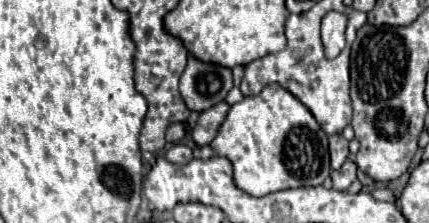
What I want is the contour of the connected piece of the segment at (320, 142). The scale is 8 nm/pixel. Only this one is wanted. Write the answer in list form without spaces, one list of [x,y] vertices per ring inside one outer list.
[[[269,84],[257,96],[233,104],[211,148],[217,156],[231,160],[235,186],[251,196],[267,196],[287,188],[321,186],[331,174],[327,134],[313,114],[279,84]]]

